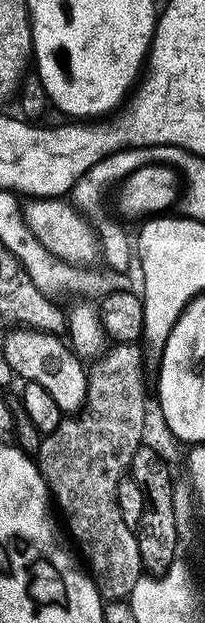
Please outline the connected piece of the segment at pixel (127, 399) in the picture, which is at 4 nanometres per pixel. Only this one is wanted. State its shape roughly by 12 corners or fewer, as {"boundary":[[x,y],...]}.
{"boundary":[[139,345],[91,367],[40,474],[108,604],[146,574],[118,484],[146,442]]}

